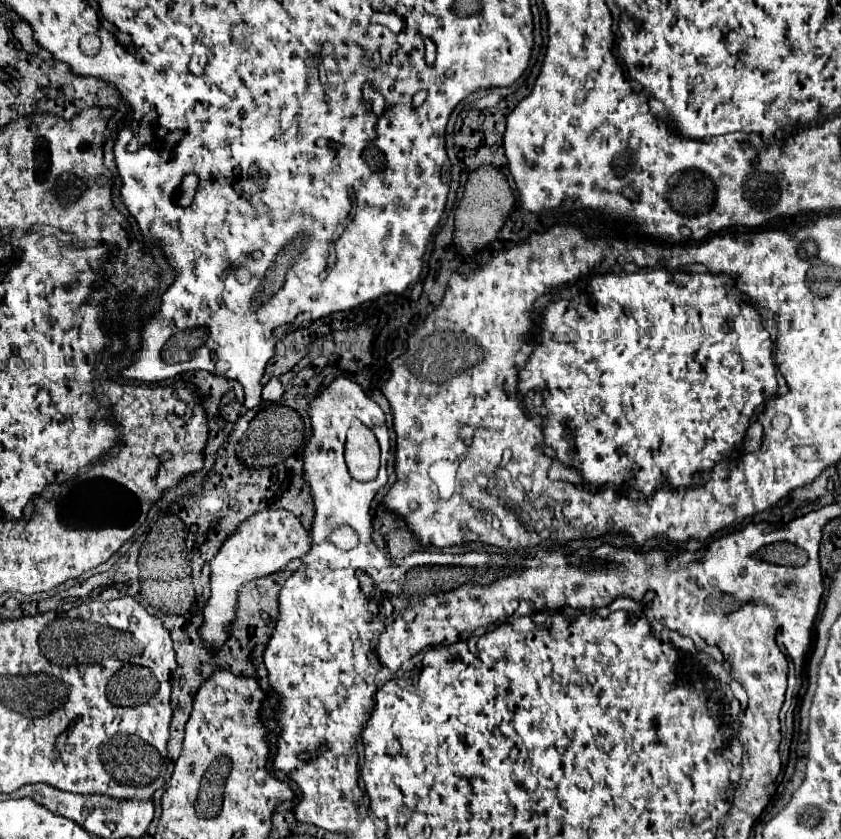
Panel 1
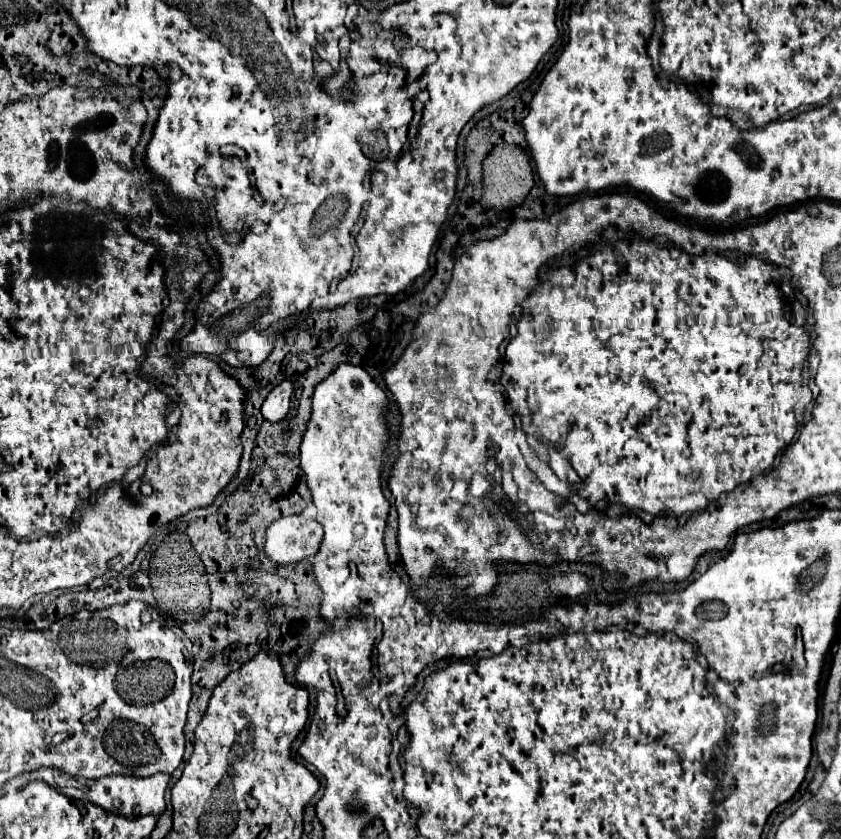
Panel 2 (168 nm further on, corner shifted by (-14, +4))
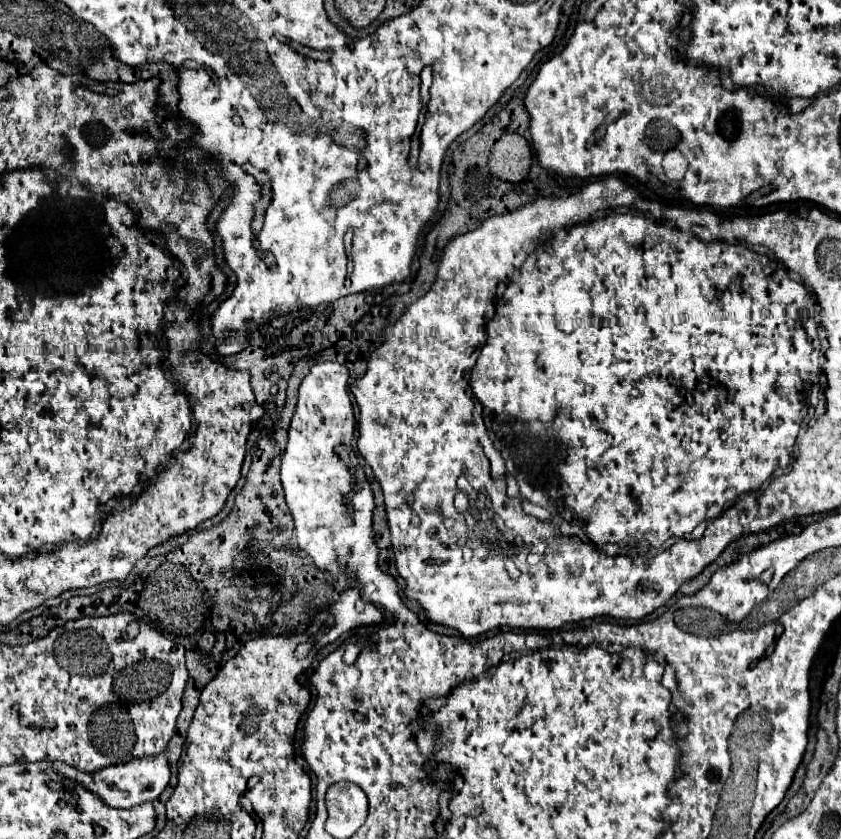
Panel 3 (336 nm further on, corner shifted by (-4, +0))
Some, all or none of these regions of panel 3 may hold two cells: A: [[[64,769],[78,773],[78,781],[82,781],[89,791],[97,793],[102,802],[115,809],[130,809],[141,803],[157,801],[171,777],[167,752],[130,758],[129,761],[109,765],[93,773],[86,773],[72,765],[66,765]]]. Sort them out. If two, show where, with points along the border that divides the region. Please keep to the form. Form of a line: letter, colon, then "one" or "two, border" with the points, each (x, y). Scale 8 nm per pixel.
A: one

